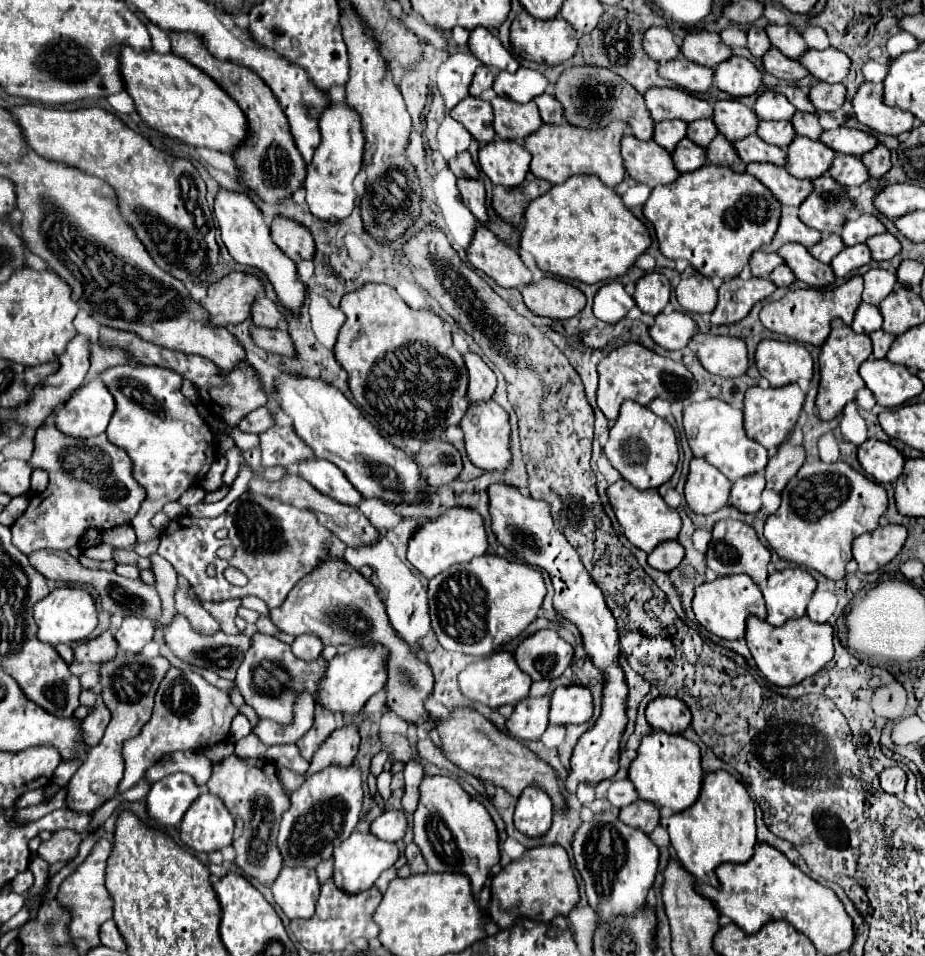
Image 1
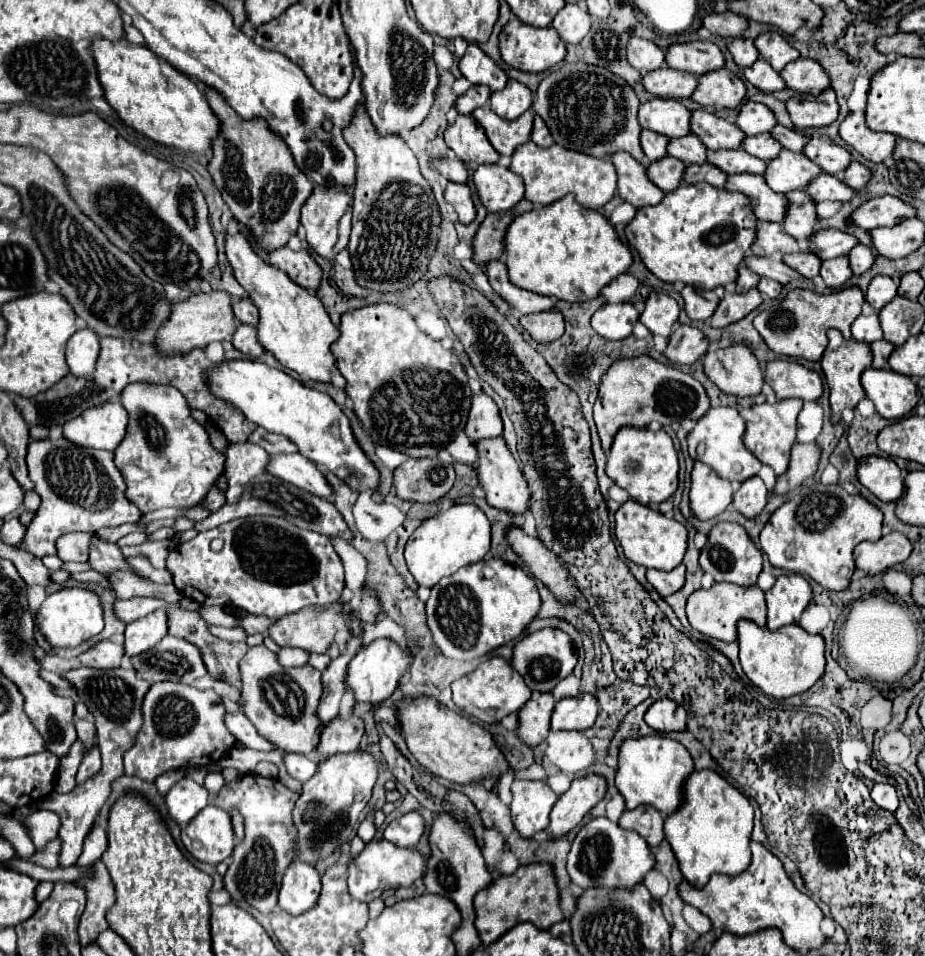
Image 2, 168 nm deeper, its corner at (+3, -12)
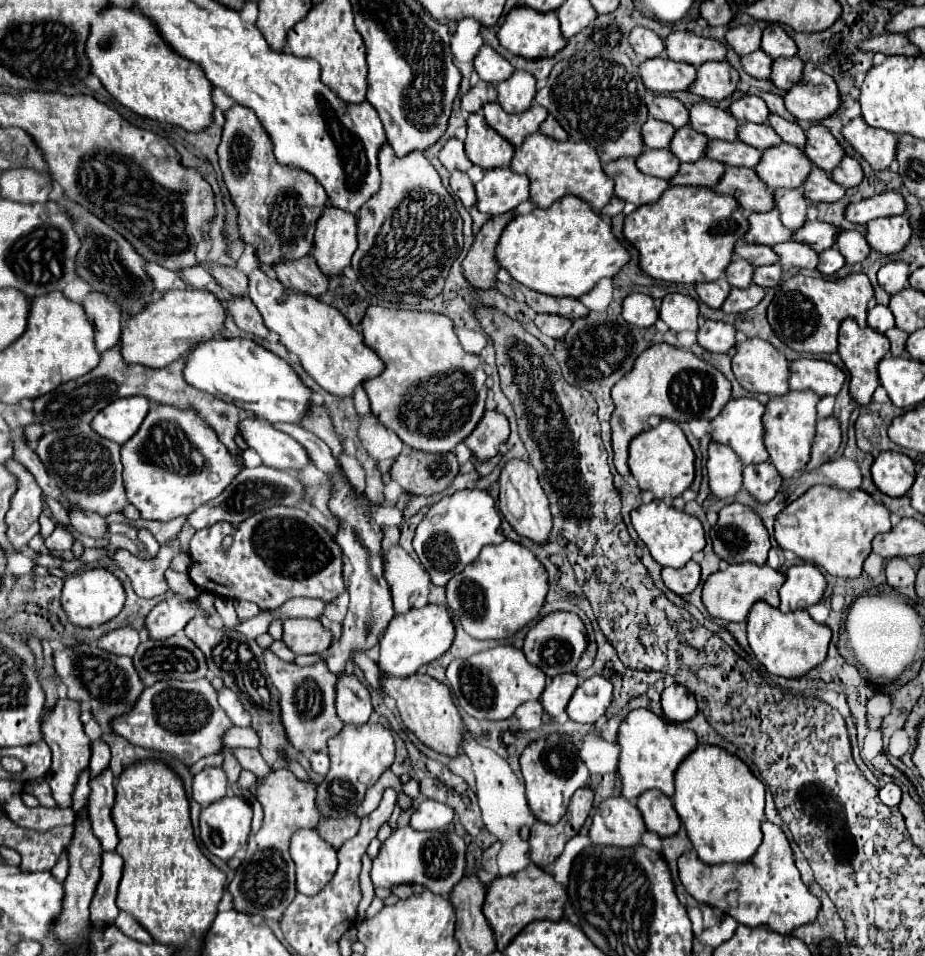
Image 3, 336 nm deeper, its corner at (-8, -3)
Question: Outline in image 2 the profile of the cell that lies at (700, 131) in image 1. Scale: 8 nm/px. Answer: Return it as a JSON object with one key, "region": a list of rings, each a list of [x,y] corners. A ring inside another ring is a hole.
{"region":[[[686,134],[682,138],[670,140],[670,144],[668,144],[668,154],[682,160],[684,164],[702,164],[702,162],[706,162],[706,152],[708,152],[706,146],[694,134]]]}

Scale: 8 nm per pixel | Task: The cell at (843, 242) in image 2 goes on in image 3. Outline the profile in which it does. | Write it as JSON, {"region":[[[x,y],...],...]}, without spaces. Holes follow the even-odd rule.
{"region":[[[807,221],[803,227],[799,227],[797,231],[793,231],[793,241],[797,243],[807,243],[809,247],[813,247],[813,251],[821,253],[829,247],[835,245],[835,237],[837,237],[837,227],[823,223],[823,221]]]}

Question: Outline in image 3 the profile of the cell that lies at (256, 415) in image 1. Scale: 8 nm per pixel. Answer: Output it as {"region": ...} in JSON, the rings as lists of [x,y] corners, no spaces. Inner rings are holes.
{"region":[[[275,423],[273,427],[291,435],[295,441],[299,441],[305,447],[311,463],[329,477],[331,487],[333,487],[331,499],[329,499],[329,509],[333,511],[333,515],[339,521],[339,533],[337,533],[335,541],[341,547],[343,555],[349,557],[349,561],[353,565],[353,575],[351,575],[349,585],[347,585],[347,591],[351,595],[351,603],[349,603],[349,613],[347,613],[345,623],[343,623],[341,641],[337,645],[333,645],[333,657],[329,657],[325,661],[335,675],[341,675],[345,671],[345,663],[351,659],[351,651],[353,649],[367,651],[373,645],[377,645],[379,635],[385,631],[385,627],[389,625],[389,621],[395,615],[393,603],[391,603],[391,591],[389,591],[389,585],[383,577],[383,561],[381,561],[381,537],[383,535],[371,519],[369,499],[363,493],[361,495],[355,493],[355,487],[345,479],[337,459],[331,455],[331,449],[319,437],[315,437],[313,433],[305,431],[301,425],[295,425],[295,423]]]}

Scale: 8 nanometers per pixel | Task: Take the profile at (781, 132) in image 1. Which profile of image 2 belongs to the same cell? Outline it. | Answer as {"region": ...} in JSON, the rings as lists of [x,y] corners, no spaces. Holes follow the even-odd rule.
{"region":[[[758,134],[758,136],[748,136],[742,142],[742,148],[746,148],[748,154],[770,162],[774,160],[774,156],[778,156],[778,152],[782,150],[782,146],[778,144],[778,140],[774,140],[770,134]]]}

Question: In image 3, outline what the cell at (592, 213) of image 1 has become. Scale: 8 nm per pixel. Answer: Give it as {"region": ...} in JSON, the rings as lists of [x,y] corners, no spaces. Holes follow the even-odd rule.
{"region":[[[575,195],[555,201],[549,209],[537,207],[527,215],[513,217],[497,243],[499,267],[507,269],[517,283],[553,297],[581,297],[583,293],[589,293],[599,283],[599,279],[615,277],[627,261],[629,253],[611,233],[611,223],[601,219],[583,199]]]}

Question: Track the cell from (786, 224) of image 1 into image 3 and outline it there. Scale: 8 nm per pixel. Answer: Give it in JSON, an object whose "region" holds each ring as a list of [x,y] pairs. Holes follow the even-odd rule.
{"region":[[[767,211],[767,213],[751,213],[749,215],[749,231],[743,235],[745,243],[757,243],[757,245],[775,245],[781,241],[791,239],[791,229],[781,225],[779,211]]]}

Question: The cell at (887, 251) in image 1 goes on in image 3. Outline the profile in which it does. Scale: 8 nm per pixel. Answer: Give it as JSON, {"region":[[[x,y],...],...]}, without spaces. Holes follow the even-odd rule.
{"region":[[[841,229],[841,235],[837,235],[835,247],[839,249],[839,253],[845,257],[849,265],[863,261],[871,251],[865,237],[859,231],[851,231],[851,229]]]}

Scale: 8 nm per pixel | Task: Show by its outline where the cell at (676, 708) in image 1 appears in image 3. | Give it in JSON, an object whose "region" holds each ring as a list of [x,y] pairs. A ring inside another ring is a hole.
{"region":[[[677,683],[665,687],[665,691],[661,695],[661,705],[663,705],[665,715],[673,723],[689,721],[697,713],[697,701],[695,701],[693,693],[687,687],[677,685]]]}

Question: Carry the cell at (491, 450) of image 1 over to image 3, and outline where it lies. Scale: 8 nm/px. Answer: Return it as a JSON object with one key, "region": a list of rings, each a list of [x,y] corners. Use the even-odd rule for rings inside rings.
{"region":[[[513,459],[509,461],[499,477],[499,511],[503,513],[503,517],[509,521],[509,525],[521,535],[531,539],[537,545],[547,543],[549,533],[553,529],[553,515],[549,511],[549,499],[543,491],[543,487],[539,485],[537,479],[537,471],[527,463],[527,461],[519,461]]]}

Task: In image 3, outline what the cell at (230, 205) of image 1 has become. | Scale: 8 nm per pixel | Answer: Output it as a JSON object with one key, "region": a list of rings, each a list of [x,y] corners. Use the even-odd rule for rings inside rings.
{"region":[[[259,269],[249,273],[249,297],[261,311],[265,325],[281,337],[287,351],[299,357],[301,367],[327,393],[335,397],[349,397],[357,385],[363,385],[383,373],[385,363],[381,357],[363,343],[363,335],[351,327],[335,307],[311,295],[289,291],[277,279],[267,277]]]}

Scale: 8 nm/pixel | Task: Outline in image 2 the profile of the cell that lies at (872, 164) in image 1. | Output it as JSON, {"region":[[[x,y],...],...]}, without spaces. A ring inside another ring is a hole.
{"region":[[[852,162],[852,164],[844,170],[844,182],[846,182],[850,188],[856,188],[856,190],[864,188],[864,186],[870,182],[870,178],[872,178],[870,168],[866,168],[866,166],[860,164],[860,162]]]}

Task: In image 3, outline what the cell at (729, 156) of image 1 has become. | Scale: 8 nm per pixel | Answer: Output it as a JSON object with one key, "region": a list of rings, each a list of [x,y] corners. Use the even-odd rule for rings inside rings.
{"region":[[[699,159],[695,163],[683,163],[673,175],[671,185],[691,185],[691,187],[715,187],[723,175],[725,167],[713,159]]]}

